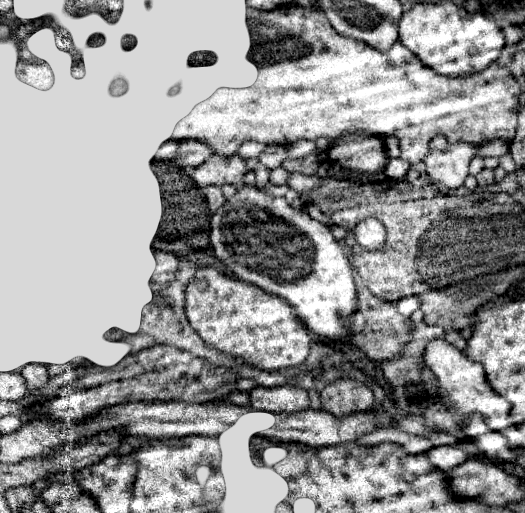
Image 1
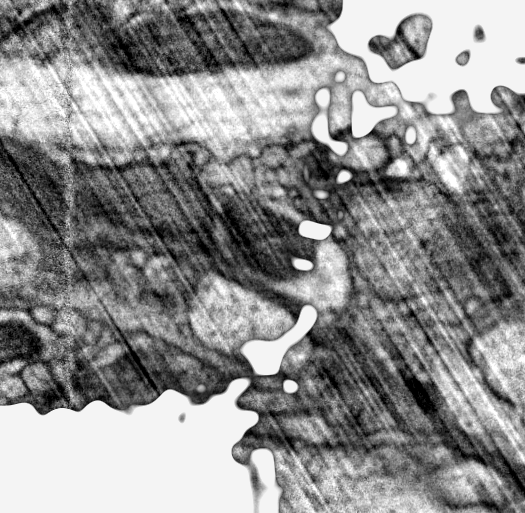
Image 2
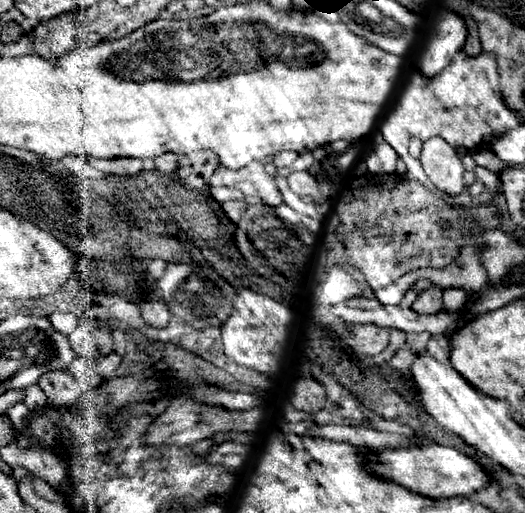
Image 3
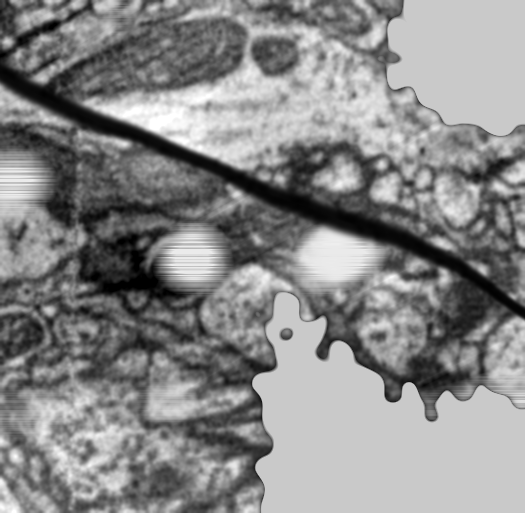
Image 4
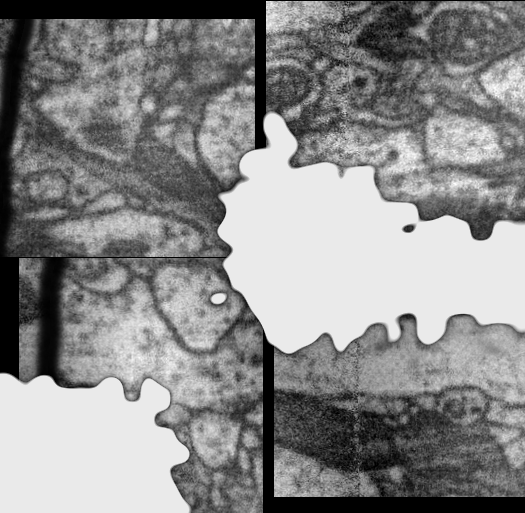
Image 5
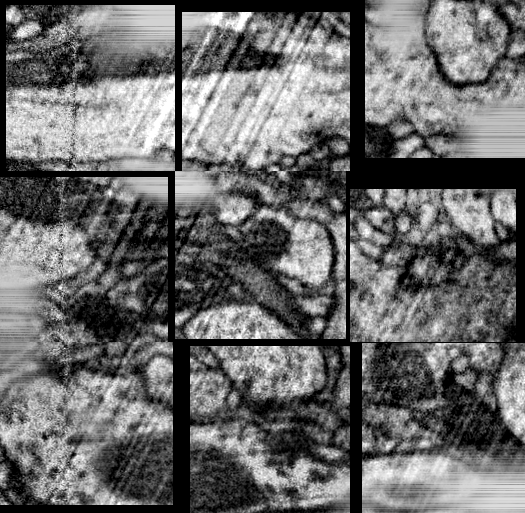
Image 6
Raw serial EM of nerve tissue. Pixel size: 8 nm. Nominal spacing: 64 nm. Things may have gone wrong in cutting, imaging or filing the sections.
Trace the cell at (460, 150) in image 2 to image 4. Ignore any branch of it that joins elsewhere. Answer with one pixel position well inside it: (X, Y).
(460, 198)

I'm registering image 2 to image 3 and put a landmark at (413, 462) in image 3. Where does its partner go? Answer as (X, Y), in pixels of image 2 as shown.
(436, 472)

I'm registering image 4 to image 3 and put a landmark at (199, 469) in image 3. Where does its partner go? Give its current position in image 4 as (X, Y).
(182, 458)

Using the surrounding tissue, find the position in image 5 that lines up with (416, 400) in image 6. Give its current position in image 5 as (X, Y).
(116, 158)

